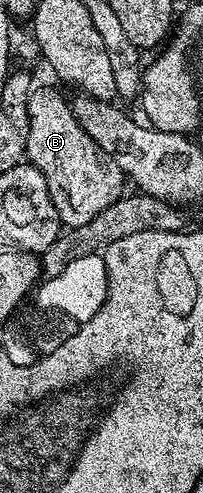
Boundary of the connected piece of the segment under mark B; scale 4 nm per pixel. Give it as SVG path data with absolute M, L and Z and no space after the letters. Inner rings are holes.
M34 86L27 101L27 117L31 117L31 133L27 133L25 153L28 162L37 167L47 181L49 196L59 213L62 228L87 225L91 217L99 217L99 213L103 213L107 205L121 198L127 187L125 175L119 169L119 165L115 165L115 161L107 157L107 153L103 153L103 149L79 125L68 98L65 100L53 87Z

